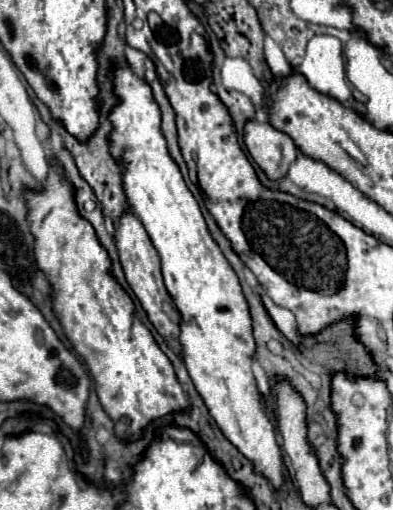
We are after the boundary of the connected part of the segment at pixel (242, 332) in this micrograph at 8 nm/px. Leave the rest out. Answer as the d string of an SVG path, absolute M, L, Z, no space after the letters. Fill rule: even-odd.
M121 67L113 75L115 81L115 95L121 97L121 105L115 107L115 111L109 115L113 123L113 133L111 133L111 151L115 157L125 161L125 193L127 201L135 213L135 217L143 223L147 229L155 249L159 251L161 257L161 269L163 269L163 279L165 287L175 299L175 305L181 313L181 335L179 341L183 345L183 361L185 367L195 383L197 393L203 397L209 415L217 423L217 427L223 431L227 441L231 441L253 465L253 471L257 475L263 475L269 479L271 487L277 491L283 487L287 479L283 455L281 455L281 445L277 441L277 433L273 423L269 421L261 393L257 389L257 381L253 377L251 365L255 361L255 339L253 339L253 323L251 323L251 313L249 313L249 303L243 295L241 283L233 267L227 263L225 255L219 251L219 245L211 239L211 233L205 225L205 219L199 211L199 205L191 191L187 189L179 167L175 167L175 161L167 155L167 143L161 135L159 123L159 107L153 101L151 87L143 79L139 79L131 67Z

